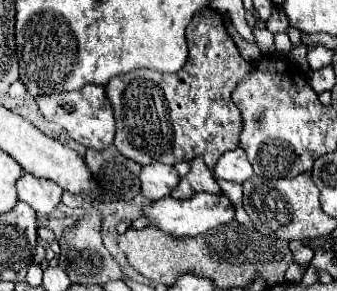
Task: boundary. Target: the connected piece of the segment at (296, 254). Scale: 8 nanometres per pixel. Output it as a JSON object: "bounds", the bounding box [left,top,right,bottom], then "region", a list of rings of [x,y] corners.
{"bounds":[289,240,313,264],"region":[[[293,240],[293,242],[289,242],[289,246],[291,246],[293,258],[295,258],[295,262],[297,262],[297,264],[309,264],[309,260],[313,258],[313,250],[311,250],[309,246],[301,244],[299,240]]]}

